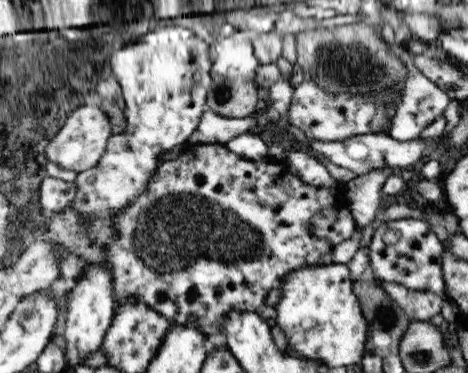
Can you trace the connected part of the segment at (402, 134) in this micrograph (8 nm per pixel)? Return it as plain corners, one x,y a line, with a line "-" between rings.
412,59
405,60
408,66
408,79
403,87
401,101
396,105
391,116
392,127
390,136
398,141
412,141
420,138
422,131
432,125
436,119
444,116
444,110
448,107
451,97
446,95
435,83
432,83
420,70
418,70

